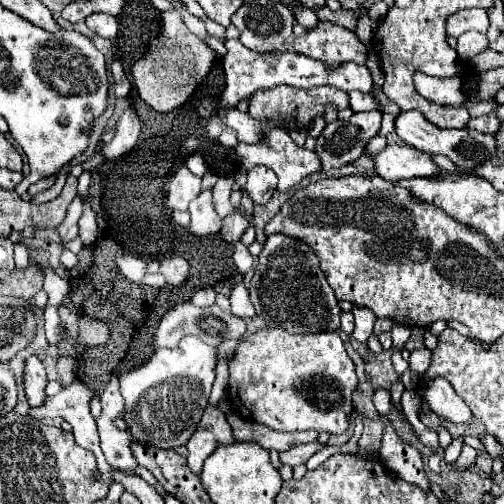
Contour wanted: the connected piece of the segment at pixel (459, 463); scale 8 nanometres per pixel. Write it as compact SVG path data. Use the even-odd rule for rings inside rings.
M464 444L460 458L458 458L452 466L454 466L454 470L458 470L458 472L466 472L466 470L470 470L470 468L474 466L474 462L476 462L476 450L470 448L468 444Z

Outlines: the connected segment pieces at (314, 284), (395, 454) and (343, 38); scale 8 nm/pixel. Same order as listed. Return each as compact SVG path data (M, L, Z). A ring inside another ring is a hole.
M270 234L264 250L258 256L258 266L254 270L254 276L250 280L250 300L256 308L256 314L266 320L268 326L280 326L294 334L308 334L308 332L324 332L324 330L338 330L340 328L340 306L334 296L334 290L328 286L320 266L318 258L312 252L310 246L302 244L300 240L294 240L284 234Z
M384 422L384 424L386 424L386 428L384 428L382 450L380 450L382 462L386 462L388 468L400 470L402 480L418 484L424 492L428 492L430 490L430 480L424 472L424 462L422 462L420 454L412 446L404 444L388 422Z
M318 22L318 26L300 38L294 38L292 50L324 62L328 68L338 68L346 62L364 64L368 58L366 46L354 32L332 22Z

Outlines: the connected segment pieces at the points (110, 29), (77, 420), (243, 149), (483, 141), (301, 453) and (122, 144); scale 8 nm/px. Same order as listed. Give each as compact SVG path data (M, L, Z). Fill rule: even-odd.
M90 14L86 18L86 26L102 38L114 38L118 34L118 20L110 14Z
M74 382L68 388L64 388L60 394L48 396L42 406L30 408L28 414L32 418L38 418L38 420L46 420L46 418L52 420L58 414L60 418L70 422L72 428L74 428L76 444L80 444L80 446L84 446L84 448L88 448L96 454L98 470L100 472L114 472L118 468L110 468L110 464L106 464L106 458L102 456L100 442L98 442L96 420L90 414L88 402L94 396L98 396L94 390L86 388L82 382Z
M266 128L262 132L262 140L258 144L238 144L236 146L236 154L238 154L238 160L240 160L241 166L244 166L246 170L250 170L257 165L270 168L276 174L276 178L278 178L278 190L280 192L290 190L292 186L300 184L300 180L304 176L320 170L318 154L314 150L306 150L306 148L296 146L292 142L290 134L284 132L284 130L278 130L278 128Z
M404 112L400 114L398 122L396 122L396 134L408 144L408 146L414 146L426 154L444 154L446 158L450 158L456 166L460 166L462 170L472 170L480 164L484 164L486 160L490 160L490 156L494 156L496 152L496 134L480 134L480 132L474 132L474 130L468 130L468 128L462 128L462 130L440 130L436 128L434 124L430 124L422 112Z
M310 442L310 444L300 444L300 446L294 446L286 452L280 454L280 462L282 464L288 464L288 466L298 466L298 464L306 464L306 460L318 452L320 448L324 448L324 444L318 444L318 442Z
M128 108L122 114L122 118L118 120L116 128L118 128L118 134L114 136L114 140L108 144L102 142L102 150L100 150L102 158L110 160L110 162L128 154L136 146L138 136L140 136L140 120L138 120L136 112L132 108Z

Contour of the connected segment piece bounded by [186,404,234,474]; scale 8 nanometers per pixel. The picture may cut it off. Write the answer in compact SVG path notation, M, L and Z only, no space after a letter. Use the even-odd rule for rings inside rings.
M210 404L204 410L194 436L186 442L188 468L194 474L200 474L202 462L222 444L234 444L232 428L228 428L226 414L218 408L218 404Z

